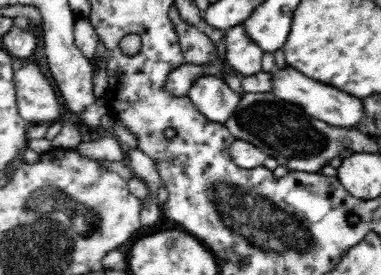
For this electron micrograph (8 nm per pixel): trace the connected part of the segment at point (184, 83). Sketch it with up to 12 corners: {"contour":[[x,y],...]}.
{"contour":[[216,58],[208,65],[184,63],[172,70],[164,90],[187,98],[200,76],[220,76],[230,69]]}

